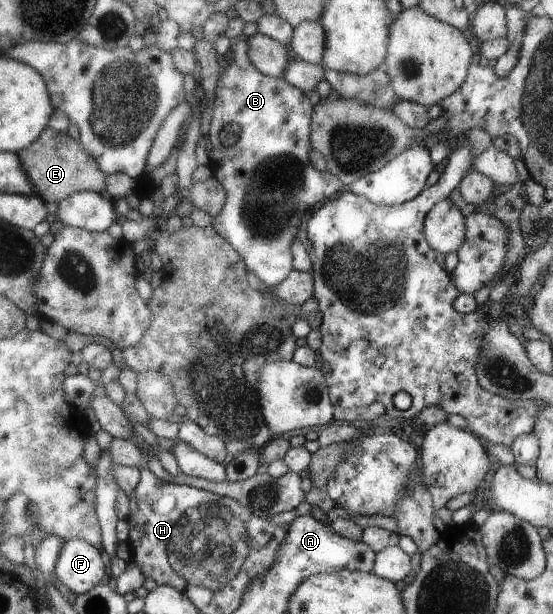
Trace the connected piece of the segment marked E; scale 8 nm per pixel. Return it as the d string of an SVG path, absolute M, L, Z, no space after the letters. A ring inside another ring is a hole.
M46 126L40 137L17 152L20 165L30 179L36 193L46 203L56 202L80 191L104 193L106 189L106 173L98 167L98 163L86 153L80 140L68 137L66 132L58 132Z

